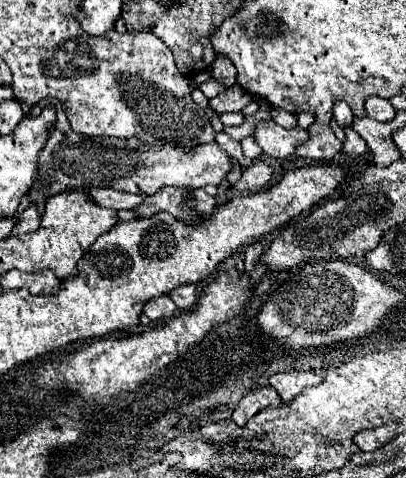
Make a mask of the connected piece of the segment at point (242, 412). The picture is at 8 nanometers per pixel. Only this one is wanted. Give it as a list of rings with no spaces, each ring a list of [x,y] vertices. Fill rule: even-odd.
[[[265,386],[265,388],[257,388],[253,392],[249,392],[241,402],[239,406],[235,408],[233,412],[233,422],[237,426],[245,426],[247,420],[251,416],[255,416],[257,412],[269,408],[269,406],[281,406],[283,400],[281,396],[271,388],[271,386]]]

